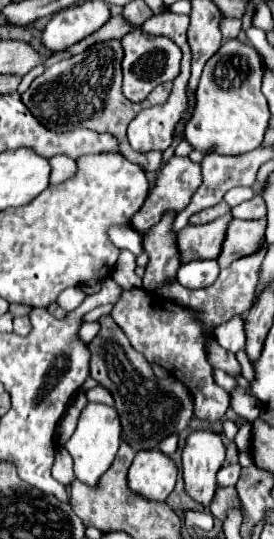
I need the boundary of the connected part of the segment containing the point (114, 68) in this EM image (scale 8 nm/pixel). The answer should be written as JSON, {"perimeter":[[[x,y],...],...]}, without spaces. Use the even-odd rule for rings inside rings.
{"perimeter":[[[112,39],[96,43],[80,55],[72,55],[68,59],[50,65],[40,77],[32,81],[30,89],[22,95],[22,103],[26,103],[28,111],[38,119],[38,123],[50,127],[50,131],[72,131],[78,127],[86,127],[98,133],[112,133],[118,137],[120,153],[126,159],[140,165],[144,171],[158,171],[162,165],[162,153],[134,151],[128,143],[126,127],[136,117],[138,111],[164,103],[170,95],[172,83],[158,85],[142,103],[132,103],[120,93],[120,61],[122,61],[120,41]]]}

